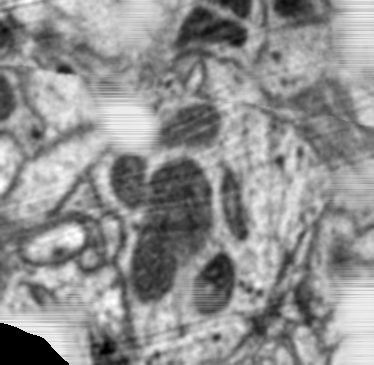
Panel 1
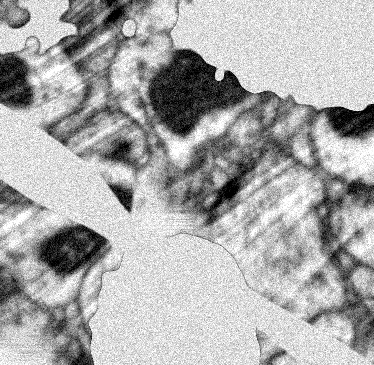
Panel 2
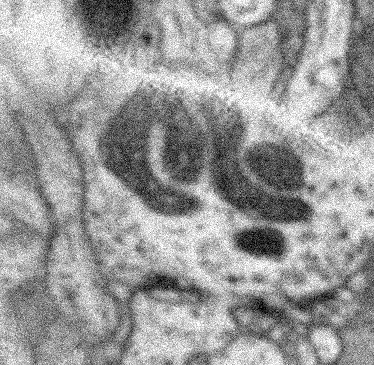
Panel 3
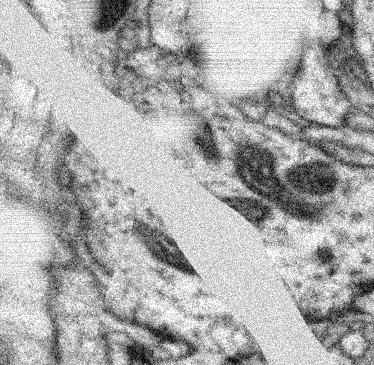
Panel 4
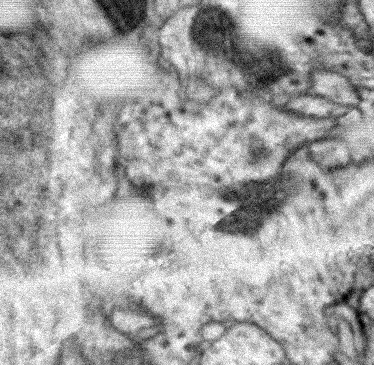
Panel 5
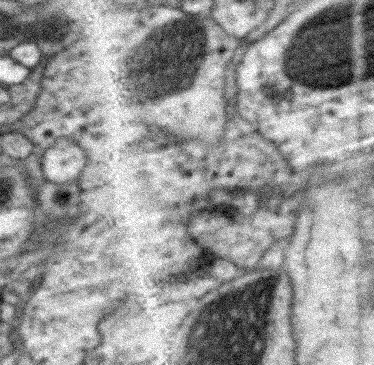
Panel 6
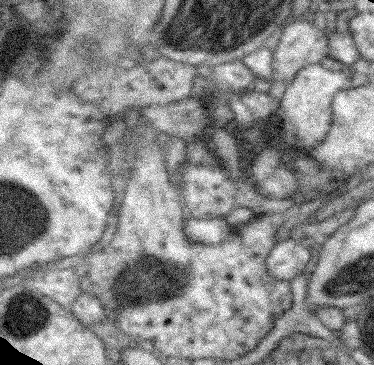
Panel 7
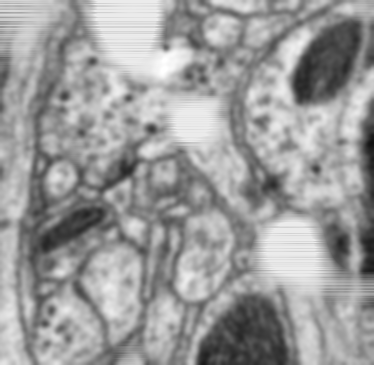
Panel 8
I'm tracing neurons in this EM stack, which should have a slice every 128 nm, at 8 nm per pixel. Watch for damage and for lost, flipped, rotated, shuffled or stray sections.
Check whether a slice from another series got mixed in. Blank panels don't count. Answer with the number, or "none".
2

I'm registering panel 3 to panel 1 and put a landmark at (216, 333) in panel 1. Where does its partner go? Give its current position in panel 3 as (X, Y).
(305, 261)

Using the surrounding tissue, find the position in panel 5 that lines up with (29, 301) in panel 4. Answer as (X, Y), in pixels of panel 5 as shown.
(54, 296)

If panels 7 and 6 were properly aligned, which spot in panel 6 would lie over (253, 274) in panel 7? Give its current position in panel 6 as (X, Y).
(92, 144)

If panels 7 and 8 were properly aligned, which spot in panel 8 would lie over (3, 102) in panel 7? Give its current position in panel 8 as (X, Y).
(364, 172)

